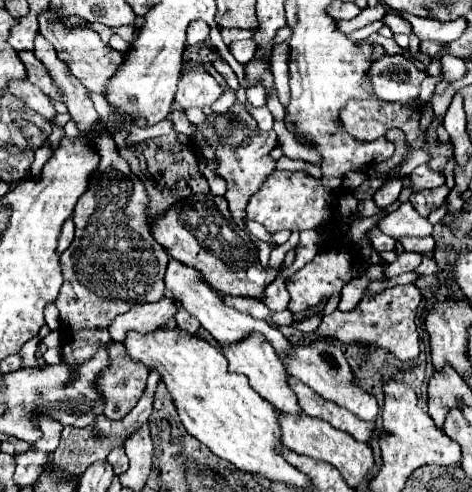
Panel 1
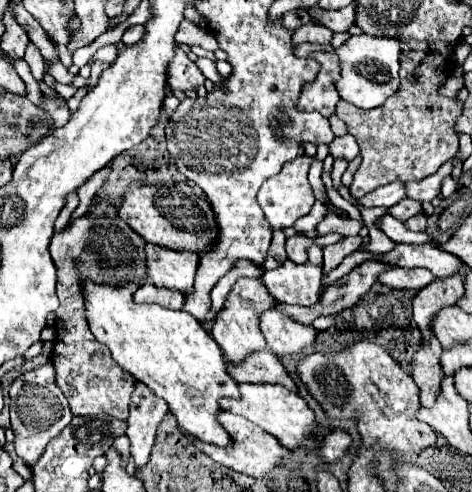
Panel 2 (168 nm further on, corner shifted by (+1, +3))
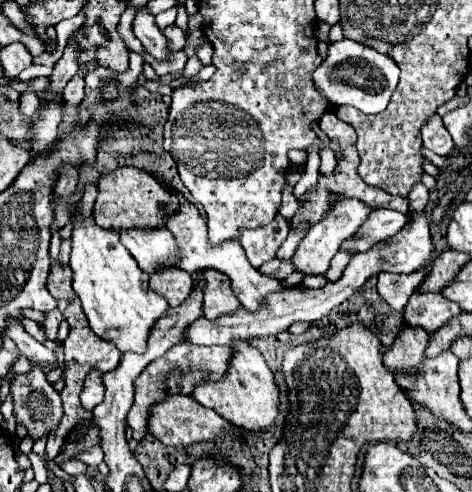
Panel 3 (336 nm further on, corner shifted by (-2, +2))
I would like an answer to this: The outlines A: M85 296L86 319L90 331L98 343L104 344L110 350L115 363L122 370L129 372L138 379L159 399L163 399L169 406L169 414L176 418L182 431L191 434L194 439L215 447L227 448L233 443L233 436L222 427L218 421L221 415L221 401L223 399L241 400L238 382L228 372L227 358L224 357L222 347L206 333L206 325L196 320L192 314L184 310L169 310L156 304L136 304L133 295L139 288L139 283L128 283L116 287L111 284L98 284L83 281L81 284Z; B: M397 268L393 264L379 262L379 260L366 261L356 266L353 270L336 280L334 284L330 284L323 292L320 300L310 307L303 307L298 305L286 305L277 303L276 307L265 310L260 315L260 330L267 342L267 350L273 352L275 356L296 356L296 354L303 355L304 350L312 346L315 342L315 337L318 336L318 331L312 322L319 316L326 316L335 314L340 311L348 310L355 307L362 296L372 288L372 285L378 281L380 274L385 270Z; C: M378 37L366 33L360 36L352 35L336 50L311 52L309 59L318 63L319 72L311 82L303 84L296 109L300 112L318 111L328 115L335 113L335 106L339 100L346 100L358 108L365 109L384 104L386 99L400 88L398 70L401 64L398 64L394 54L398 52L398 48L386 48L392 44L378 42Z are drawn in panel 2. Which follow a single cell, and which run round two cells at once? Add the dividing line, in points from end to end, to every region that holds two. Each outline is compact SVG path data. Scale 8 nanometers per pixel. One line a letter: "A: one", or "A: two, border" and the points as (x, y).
A: one
B: two, border (275, 308), (282, 314), (300, 323), (310, 325)
C: two, border (335, 50), (340, 65), (340, 74), (336, 80), (336, 86), (341, 99)

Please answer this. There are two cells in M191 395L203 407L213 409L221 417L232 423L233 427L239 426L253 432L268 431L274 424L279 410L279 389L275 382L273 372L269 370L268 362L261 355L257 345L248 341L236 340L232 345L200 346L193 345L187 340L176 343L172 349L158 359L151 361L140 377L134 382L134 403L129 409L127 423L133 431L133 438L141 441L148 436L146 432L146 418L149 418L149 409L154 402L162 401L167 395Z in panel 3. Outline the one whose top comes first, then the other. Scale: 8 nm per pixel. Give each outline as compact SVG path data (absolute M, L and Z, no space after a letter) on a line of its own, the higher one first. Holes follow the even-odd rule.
M183 340L168 349L163 356L151 361L134 382L134 403L127 415L133 438L139 442L149 435L146 432L146 418L149 418L149 409L154 402L162 401L167 395L191 395L196 383L203 380L221 380L226 374L233 351L232 345L200 346Z
M236 340L233 342L233 356L229 359L225 376L219 380L203 380L196 383L191 392L194 400L203 407L213 409L221 417L232 423L253 432L268 431L274 424L279 410L279 389L273 372L269 370L268 362L261 355L257 345L248 341Z

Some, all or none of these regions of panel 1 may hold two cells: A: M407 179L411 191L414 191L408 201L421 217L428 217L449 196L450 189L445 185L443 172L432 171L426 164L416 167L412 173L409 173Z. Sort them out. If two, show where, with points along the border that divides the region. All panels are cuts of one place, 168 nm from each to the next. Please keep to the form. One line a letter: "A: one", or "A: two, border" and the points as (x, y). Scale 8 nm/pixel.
A: two, border (444, 184), (429, 188), (414, 192)

